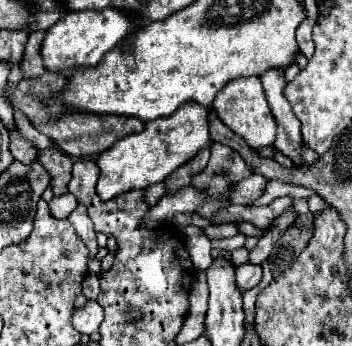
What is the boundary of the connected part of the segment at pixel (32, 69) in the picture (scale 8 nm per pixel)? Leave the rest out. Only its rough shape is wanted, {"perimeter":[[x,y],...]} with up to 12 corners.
{"perimeter":[[32,31],[24,59],[24,77],[46,71],[40,55],[46,31]]}

